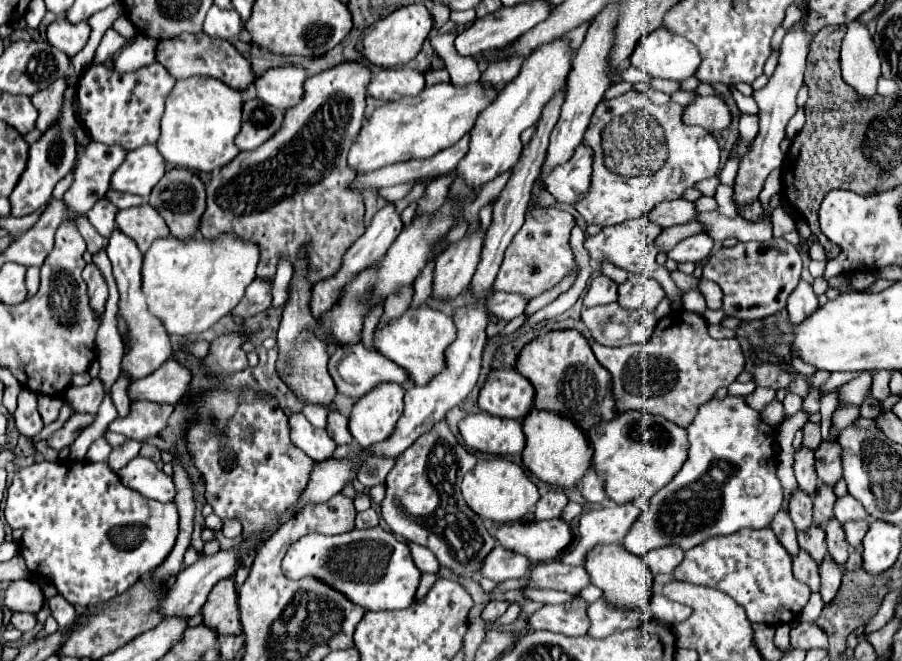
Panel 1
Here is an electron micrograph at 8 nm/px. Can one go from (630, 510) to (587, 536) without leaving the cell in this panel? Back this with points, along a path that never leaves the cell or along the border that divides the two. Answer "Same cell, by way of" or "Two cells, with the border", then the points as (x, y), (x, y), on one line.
Same cell, by way of (627, 521)

